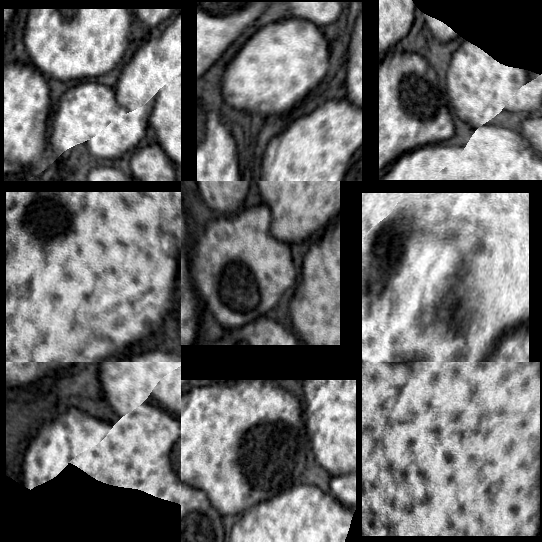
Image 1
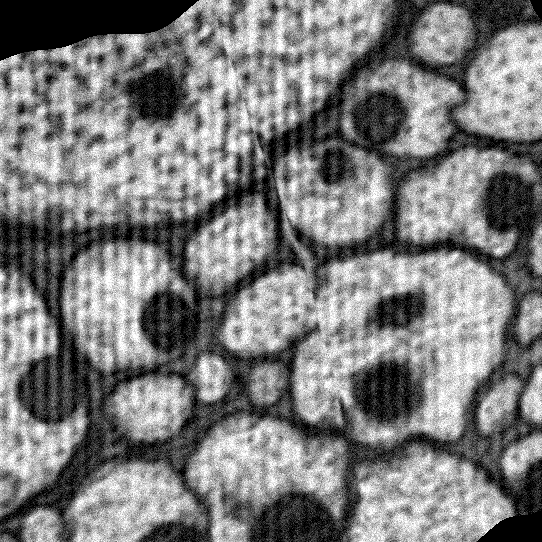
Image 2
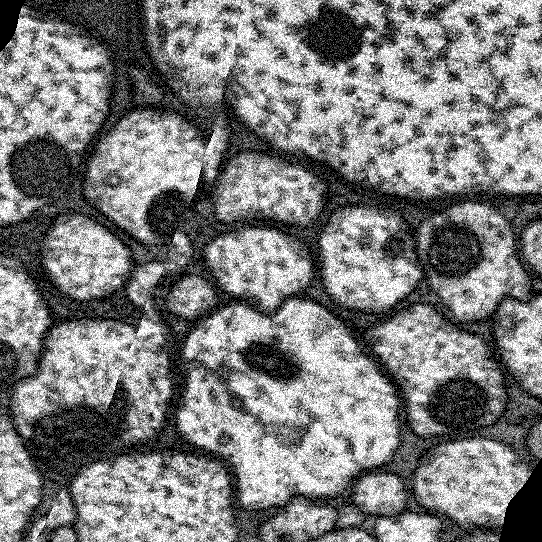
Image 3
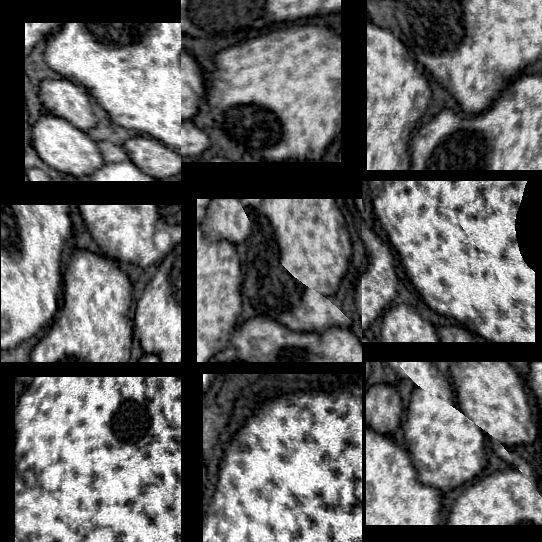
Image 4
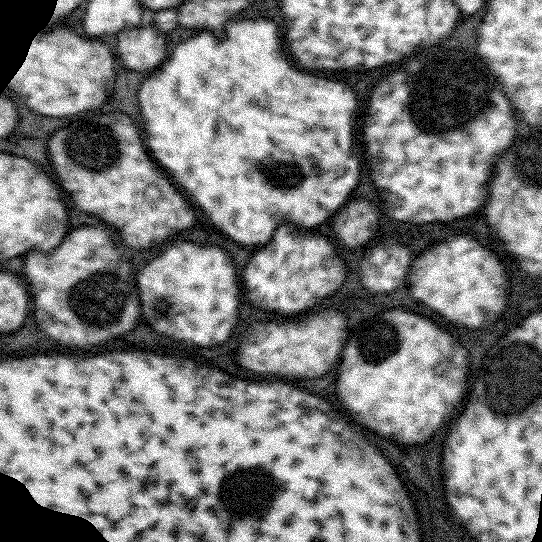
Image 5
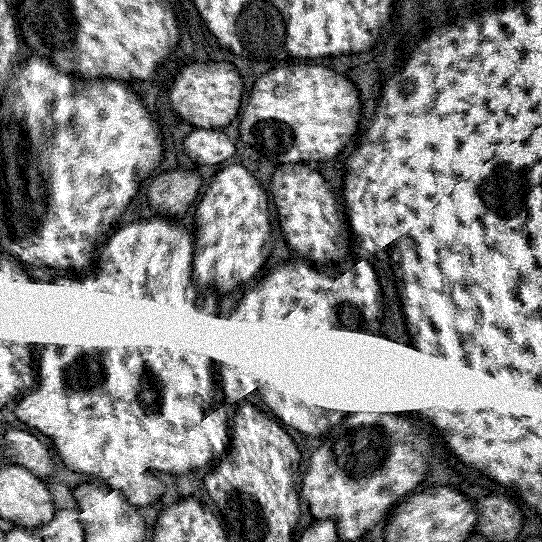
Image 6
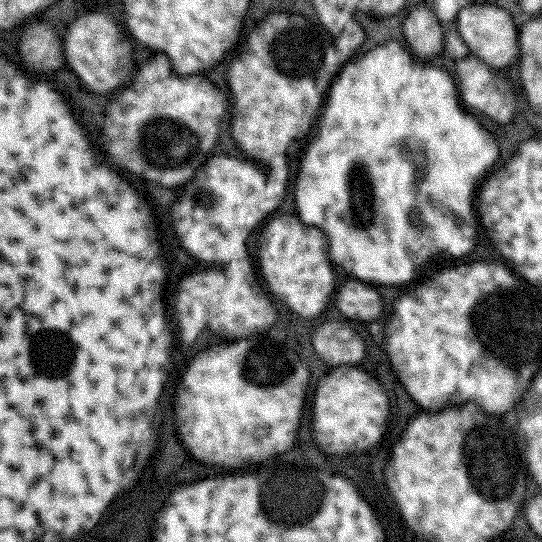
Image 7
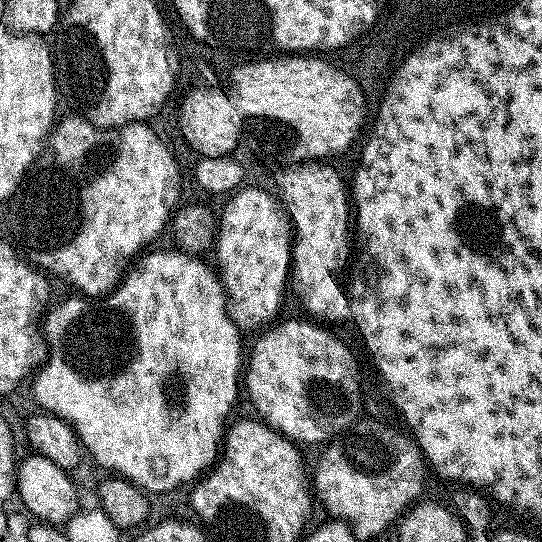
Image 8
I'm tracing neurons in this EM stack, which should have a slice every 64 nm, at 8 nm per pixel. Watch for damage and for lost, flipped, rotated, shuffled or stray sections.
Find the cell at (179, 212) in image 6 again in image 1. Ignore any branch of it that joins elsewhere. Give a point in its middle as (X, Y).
(152, 168)

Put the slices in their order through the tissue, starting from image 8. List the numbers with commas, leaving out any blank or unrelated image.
8, 4, 2, 6, 1, 7, 3, 5

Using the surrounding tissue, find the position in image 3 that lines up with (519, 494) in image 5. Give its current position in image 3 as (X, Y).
(28, 72)

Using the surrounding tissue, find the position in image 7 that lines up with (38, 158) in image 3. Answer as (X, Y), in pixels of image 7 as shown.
(283, 506)

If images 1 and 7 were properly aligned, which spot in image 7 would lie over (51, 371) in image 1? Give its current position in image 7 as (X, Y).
(146, 461)

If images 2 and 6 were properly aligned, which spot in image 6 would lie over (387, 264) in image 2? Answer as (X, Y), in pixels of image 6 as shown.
(194, 401)

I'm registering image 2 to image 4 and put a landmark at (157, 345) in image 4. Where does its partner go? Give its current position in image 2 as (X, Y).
(447, 118)

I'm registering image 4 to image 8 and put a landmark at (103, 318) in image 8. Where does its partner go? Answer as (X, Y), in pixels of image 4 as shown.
(467, 140)

